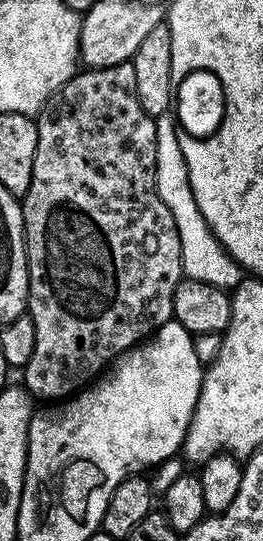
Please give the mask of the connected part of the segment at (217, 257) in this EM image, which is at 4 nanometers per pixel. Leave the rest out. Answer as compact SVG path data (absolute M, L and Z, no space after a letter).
M174 115L158 117L157 162L155 163L155 188L159 192L161 202L169 206L169 214L173 214L173 222L177 222L177 234L181 238L181 262L186 279L205 282L209 286L217 286L224 290L233 290L244 279L245 273L235 259L221 246L221 242L213 234L213 230L205 222L201 210L195 201L195 195L189 182L189 170L185 162L185 154L181 154L181 146L177 142L177 121Z

